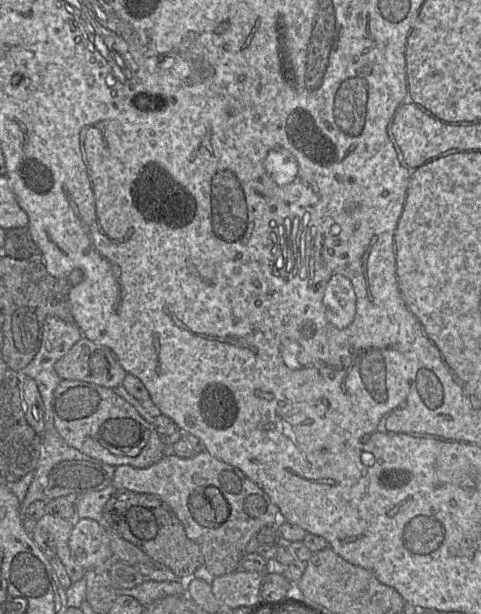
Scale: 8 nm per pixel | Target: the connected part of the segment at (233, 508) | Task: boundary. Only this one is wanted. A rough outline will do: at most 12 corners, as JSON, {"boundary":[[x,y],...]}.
{"boundary":[[206,450],[119,465],[116,489],[157,495],[189,539],[243,553],[280,509]]}

